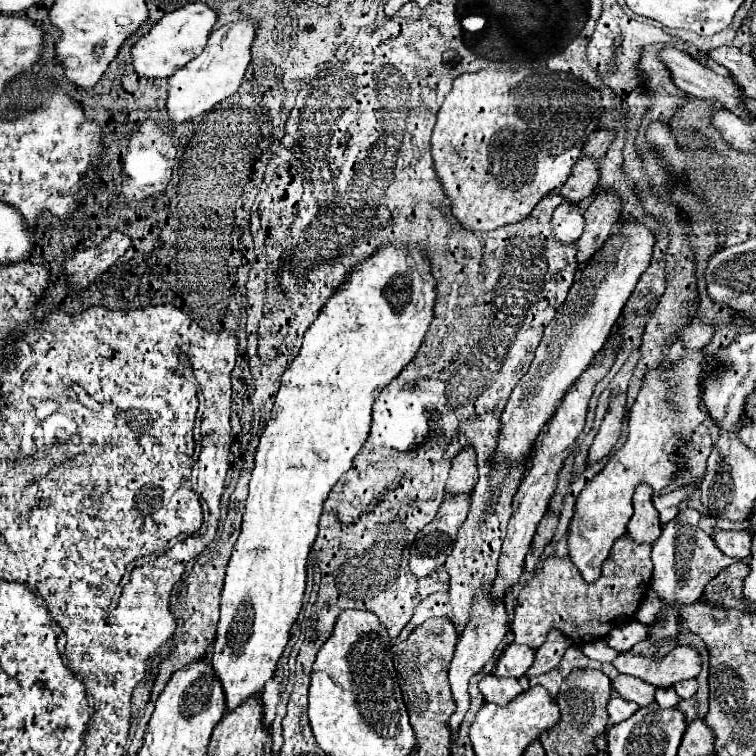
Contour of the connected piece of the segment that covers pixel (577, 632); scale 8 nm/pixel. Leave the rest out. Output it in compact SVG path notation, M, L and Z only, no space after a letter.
M624 534L618 542L614 542L612 552L602 566L602 576L594 584L586 584L568 558L548 558L542 570L522 588L518 596L512 622L512 632L516 636L514 642L538 650L544 644L546 634L556 628L574 644L584 644L604 638L618 624L626 624L626 620L636 616L636 610L650 588L650 550L652 546L634 544Z

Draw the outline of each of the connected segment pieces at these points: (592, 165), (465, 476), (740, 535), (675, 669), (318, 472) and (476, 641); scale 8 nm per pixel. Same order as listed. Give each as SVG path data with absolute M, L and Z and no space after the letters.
M582 158L574 164L572 174L568 180L558 188L558 194L572 204L582 202L584 198L592 196L594 186L598 180L598 164L594 158Z
M464 448L454 460L450 468L450 476L446 482L446 494L468 494L476 486L476 454L472 448Z
M716 532L712 534L714 544L732 558L748 560L750 558L750 540L752 536L748 532Z
M674 646L660 662L654 662L644 656L632 656L626 652L614 660L614 666L622 674L634 674L658 688L668 688L698 676L700 654L688 646Z
M380 246L380 250L368 258L364 264L360 264L346 280L346 284L340 286L340 290L328 298L326 306L322 308L318 320L312 324L312 328L306 330L304 334L304 344L294 358L292 366L284 372L282 376L282 386L278 390L270 422L264 428L264 434L258 444L256 452L256 466L252 470L252 480L250 480L250 494L246 498L246 508L244 508L244 520L242 520L242 532L234 544L228 568L226 568L226 580L222 588L222 600L220 600L220 620L216 628L216 640L214 640L214 652L212 652L212 670L216 678L222 684L224 696L226 696L226 710L232 712L234 708L242 706L254 696L260 696L264 692L264 684L274 676L278 660L284 652L286 642L290 640L290 626L296 622L298 612L302 608L302 598L304 598L304 586L306 586L306 562L310 548L314 544L314 538L318 534L318 518L322 514L322 502L326 500L328 492L332 486L338 482L338 478L350 470L352 458L358 454L362 444L366 442L366 436L370 432L370 416L372 416L372 404L374 398L382 392L382 388L394 380L400 370L414 358L418 346L422 344L422 338L428 330L428 324L432 320L432 308L434 308L434 278L430 276L430 264L426 260L426 252L420 248L402 248L402 246Z
M478 592L476 596L476 604L472 608L472 620L468 624L468 628L464 630L464 634L460 636L458 644L456 644L456 652L454 652L454 658L450 662L450 674L448 674L448 680L450 680L450 690L452 690L452 696L454 696L454 702L456 702L456 710L454 714L450 716L448 720L448 728L450 728L450 740L452 744L458 742L458 730L460 730L460 724L470 708L470 692L468 692L468 682L474 674L478 674L484 664L494 656L494 650L496 646L500 644L500 640L506 636L508 628L506 628L506 610L504 606L498 606L494 608L492 606L492 600L490 600L490 594L482 594Z

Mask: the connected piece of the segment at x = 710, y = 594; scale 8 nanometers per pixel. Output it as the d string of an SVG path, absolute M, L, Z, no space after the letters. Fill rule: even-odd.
M734 562L718 576L714 576L702 594L702 602L716 608L734 608L738 612L748 612L748 602L744 600L742 588L744 578L750 574L750 566L746 562Z

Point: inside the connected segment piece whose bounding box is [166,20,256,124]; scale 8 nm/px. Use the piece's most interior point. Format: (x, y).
(193, 89)

